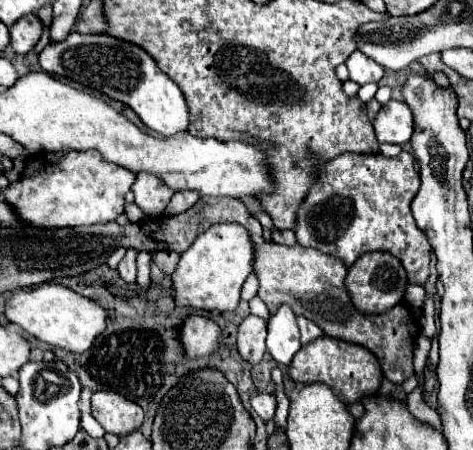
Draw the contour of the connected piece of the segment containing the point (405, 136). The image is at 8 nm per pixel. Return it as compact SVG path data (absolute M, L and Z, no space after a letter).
M390 100L390 104L382 106L372 126L376 130L378 142L406 144L414 134L414 116L406 102Z

